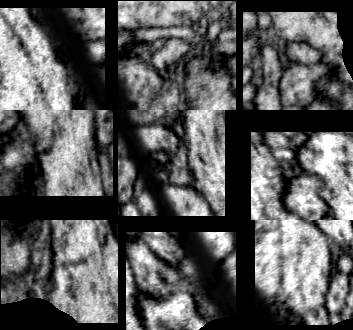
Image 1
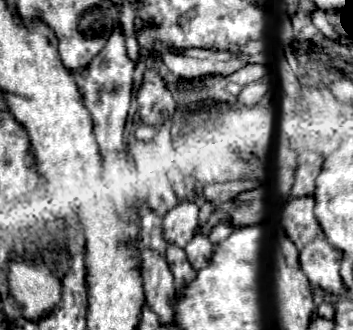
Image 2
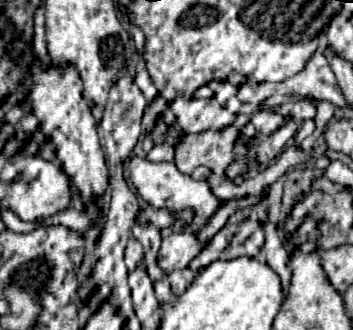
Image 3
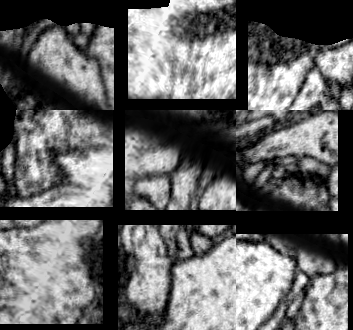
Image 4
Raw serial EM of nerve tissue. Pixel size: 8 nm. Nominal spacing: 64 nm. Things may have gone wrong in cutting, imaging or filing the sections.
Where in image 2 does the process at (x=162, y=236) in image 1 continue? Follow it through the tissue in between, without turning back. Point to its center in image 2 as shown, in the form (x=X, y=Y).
(x=175, y=257)

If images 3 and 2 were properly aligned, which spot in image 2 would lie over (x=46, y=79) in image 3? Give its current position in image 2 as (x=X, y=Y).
(x=20, y=54)

